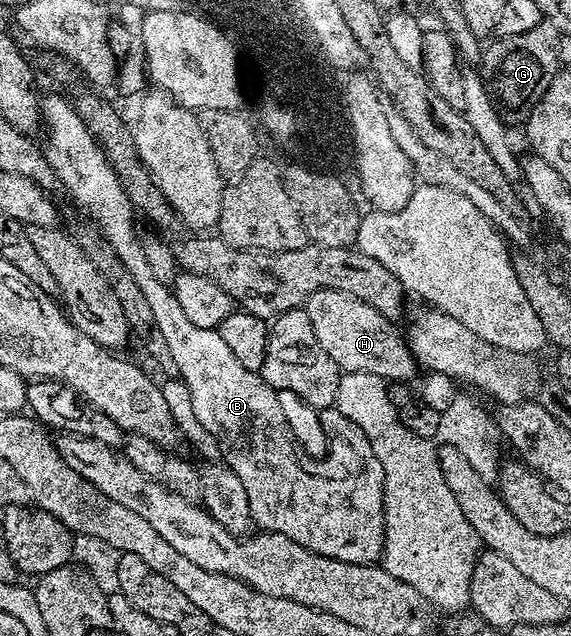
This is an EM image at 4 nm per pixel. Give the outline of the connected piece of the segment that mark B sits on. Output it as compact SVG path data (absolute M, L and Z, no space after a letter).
M59 94L44 97L41 102L41 114L51 127L47 130L47 146L45 153L53 172L59 177L59 185L75 197L79 206L88 210L90 221L98 226L99 231L113 244L113 252L121 256L121 264L129 268L129 276L137 280L137 288L145 292L145 301L153 308L153 317L157 320L157 328L161 328L161 336L165 336L165 344L169 344L169 356L173 356L173 367L177 371L187 391L191 393L193 412L197 412L197 420L209 428L209 432L217 440L222 461L231 467L231 471L245 484L245 493L249 496L249 508L260 531L273 534L284 534L289 540L297 540L313 553L326 558L336 558L342 562L361 562L375 564L383 557L383 541L387 538L387 527L383 515L383 485L385 472L381 468L381 460L377 460L377 452L373 452L373 444L349 416L341 416L337 408L322 411L323 430L327 433L327 459L314 462L299 451L299 442L291 431L291 422L279 403L280 395L263 379L262 373L245 368L245 364L237 361L237 356L229 352L225 340L221 340L218 329L197 328L185 316L177 296L172 293L168 283L157 280L149 259L145 256L143 238L135 227L137 212L131 207L125 188L121 188L121 180L117 172L109 164L105 152L99 147L95 134L81 120L70 101L66 102Z

